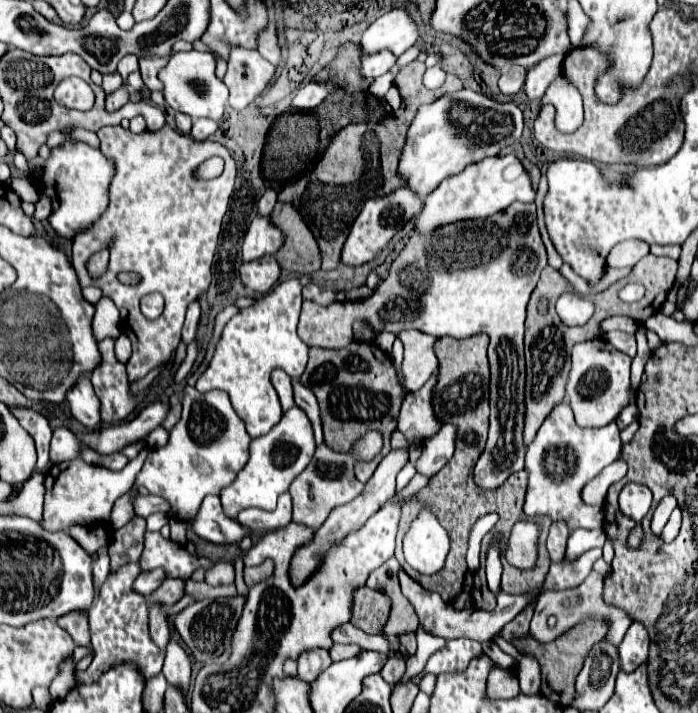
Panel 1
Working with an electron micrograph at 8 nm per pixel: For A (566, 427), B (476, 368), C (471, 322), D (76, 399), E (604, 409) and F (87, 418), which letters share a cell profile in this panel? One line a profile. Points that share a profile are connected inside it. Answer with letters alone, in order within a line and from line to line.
A
B
C
D F
E

